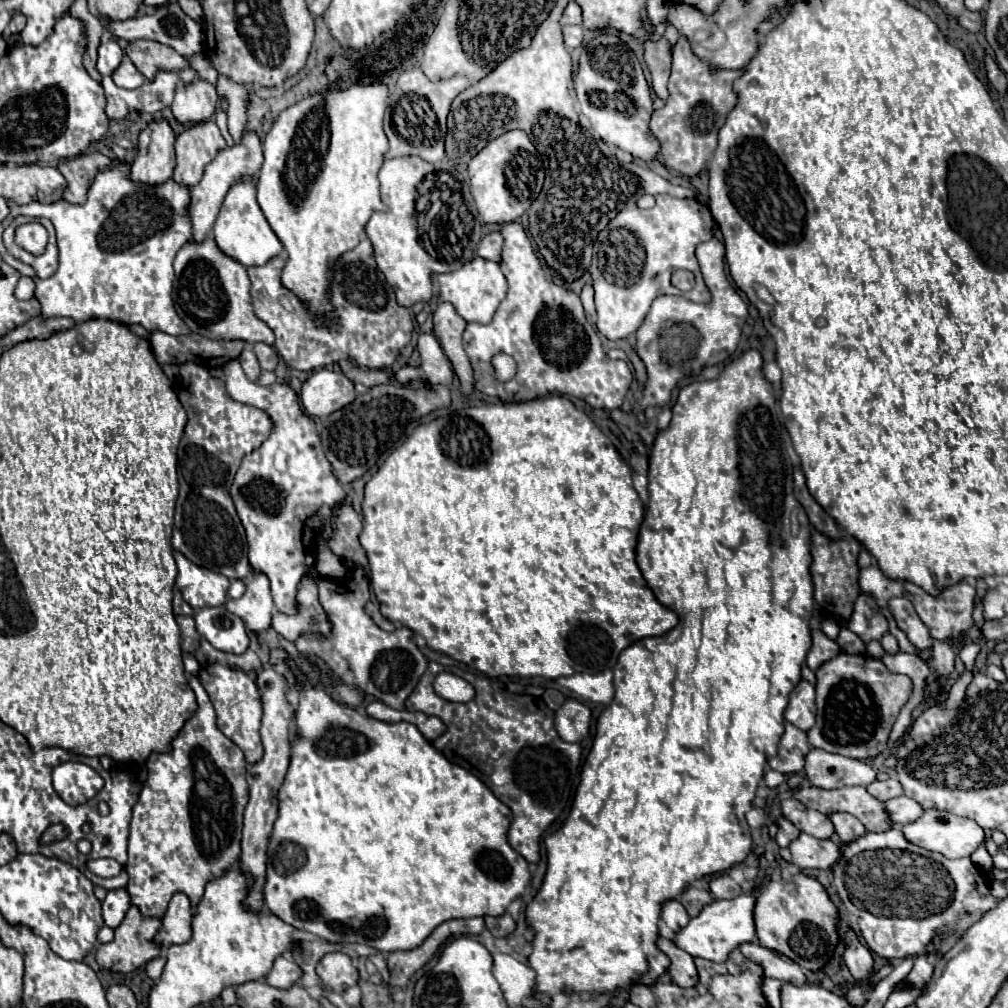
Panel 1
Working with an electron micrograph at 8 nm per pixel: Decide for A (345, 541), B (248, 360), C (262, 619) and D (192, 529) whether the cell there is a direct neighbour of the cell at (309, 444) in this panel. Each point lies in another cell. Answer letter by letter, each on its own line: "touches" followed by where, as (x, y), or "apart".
A: touches (336, 509)
B: touches (244, 372)
C: touches (269, 587)
D: touches (240, 464)

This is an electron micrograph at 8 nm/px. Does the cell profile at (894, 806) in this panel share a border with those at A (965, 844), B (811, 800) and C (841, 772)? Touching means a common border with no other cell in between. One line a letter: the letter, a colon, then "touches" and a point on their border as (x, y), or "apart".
A: touches (914, 820)
B: touches (887, 813)
C: apart

